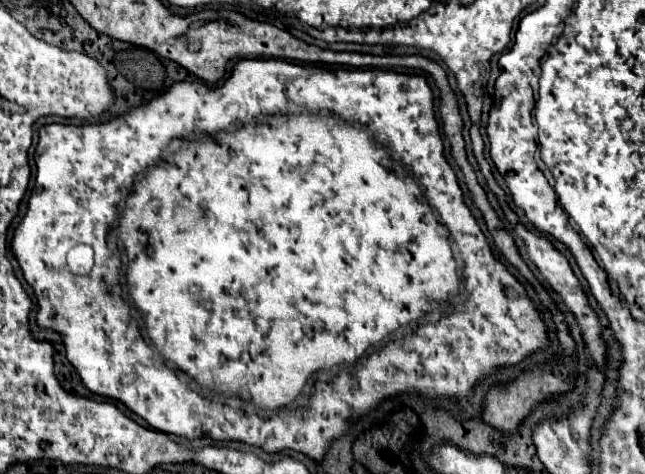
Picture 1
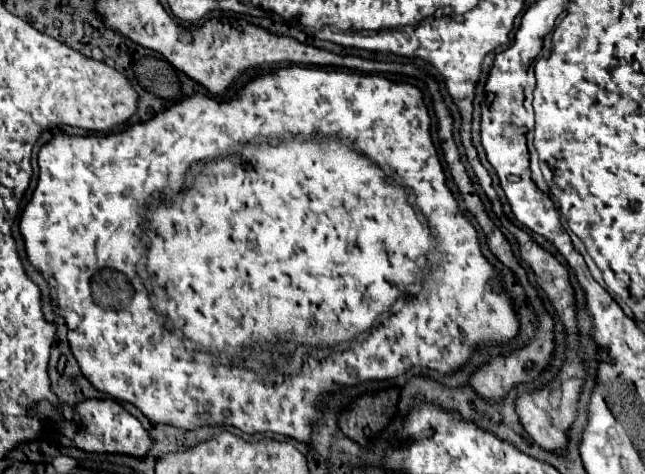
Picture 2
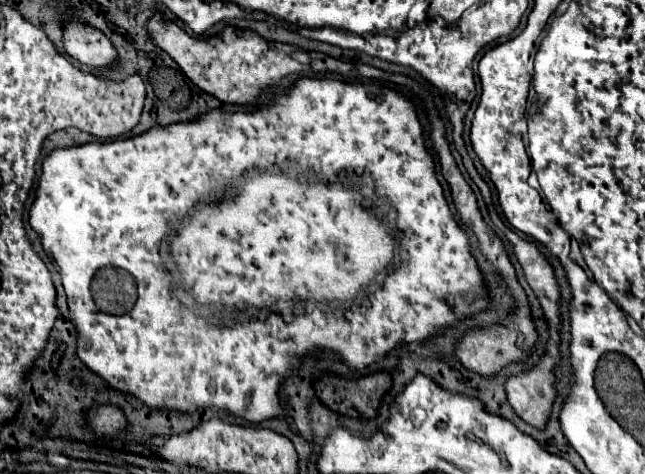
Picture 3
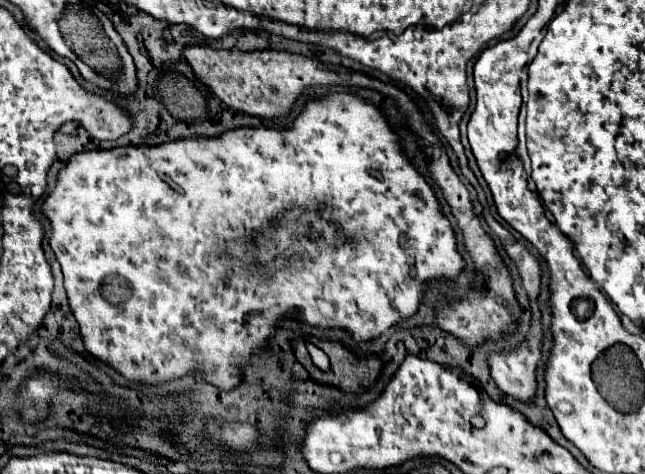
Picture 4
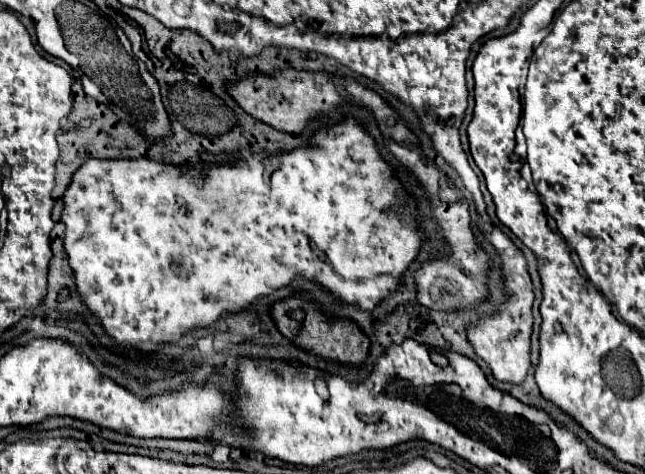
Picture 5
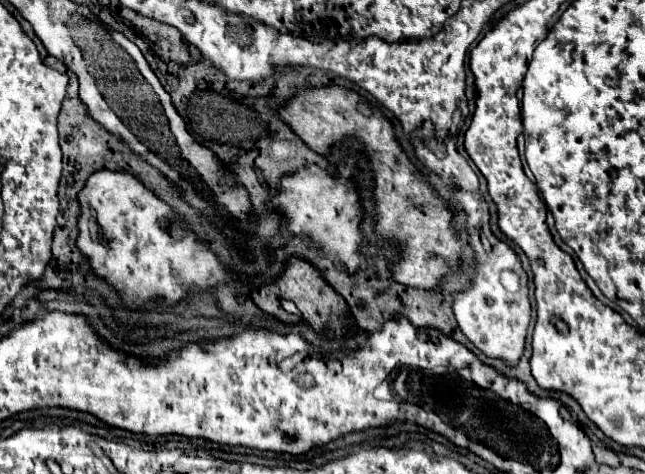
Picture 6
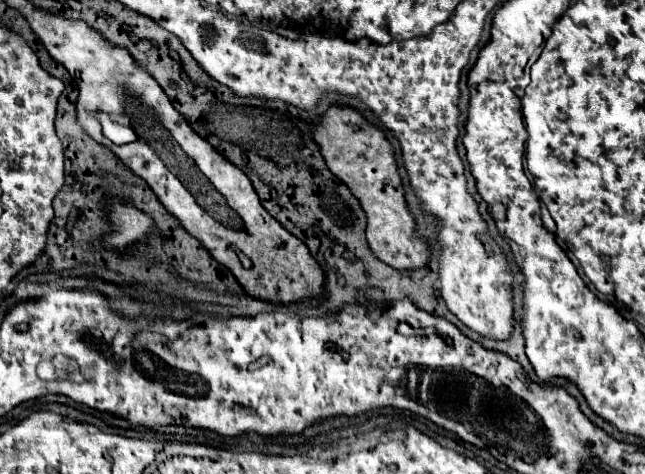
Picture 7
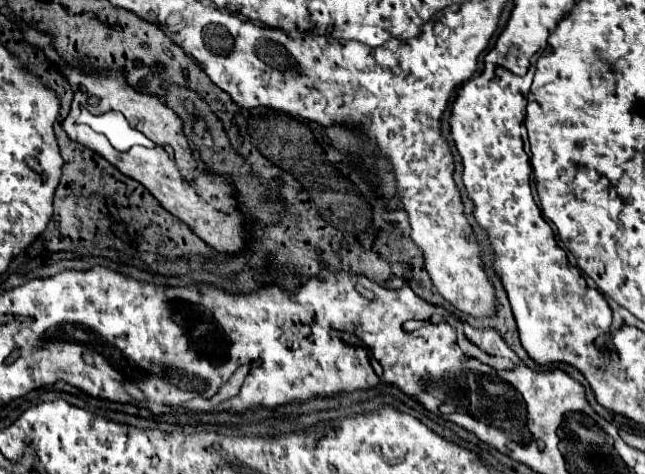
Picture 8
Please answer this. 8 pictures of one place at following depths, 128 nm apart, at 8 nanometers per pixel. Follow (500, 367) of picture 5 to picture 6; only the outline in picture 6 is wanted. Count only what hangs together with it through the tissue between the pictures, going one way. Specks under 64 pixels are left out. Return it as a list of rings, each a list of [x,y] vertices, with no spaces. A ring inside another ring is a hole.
[[[470,218],[470,240],[474,246],[474,254],[476,254],[476,276],[474,282],[468,290],[460,292],[454,296],[454,316],[458,320],[460,330],[464,332],[464,336],[476,346],[480,348],[480,352],[484,352],[490,358],[500,358],[506,360],[508,366],[516,366],[520,356],[524,354],[524,342],[526,342],[526,332],[528,332],[528,324],[530,324],[530,300],[528,300],[528,276],[522,270],[520,258],[516,256],[516,252],[502,240],[498,240],[488,222],[472,222]],[[484,238],[490,244],[490,250],[484,248]]]

